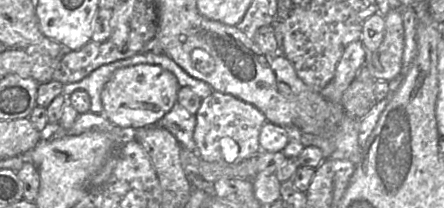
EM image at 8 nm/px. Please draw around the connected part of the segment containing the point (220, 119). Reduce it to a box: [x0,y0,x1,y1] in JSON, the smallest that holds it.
[193,91,267,165]

